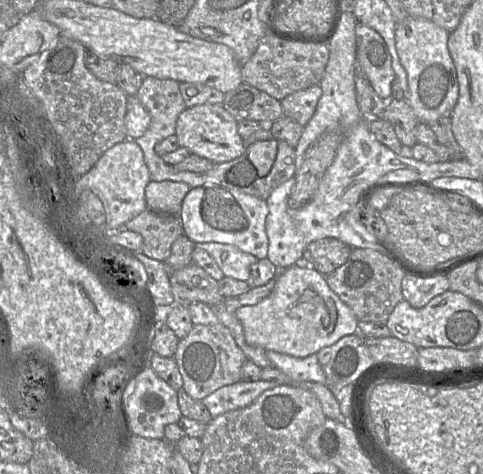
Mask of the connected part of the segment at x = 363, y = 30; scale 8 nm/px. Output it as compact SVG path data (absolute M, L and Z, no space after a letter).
M360 22L355 34L358 69L381 99L391 98L396 77L387 44L378 32Z

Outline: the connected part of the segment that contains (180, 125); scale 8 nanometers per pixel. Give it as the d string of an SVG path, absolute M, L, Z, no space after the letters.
M203 104L186 108L176 122L175 135L179 147L189 150L191 154L206 158L214 164L229 162L244 152L243 139L237 131L238 122L229 114L222 104Z

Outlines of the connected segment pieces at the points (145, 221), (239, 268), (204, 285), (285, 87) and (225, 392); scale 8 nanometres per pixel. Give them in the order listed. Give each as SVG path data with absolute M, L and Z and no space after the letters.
M150 209L128 221L124 227L143 237L141 252L145 256L162 262L170 256L174 241L184 234L178 215L157 213Z
M208 242L197 243L196 247L208 252L226 277L241 281L247 282L251 266L258 261L255 256L243 252L233 245Z
M191 263L182 269L170 272L170 285L175 297L175 303L190 304L192 302L203 302L211 306L220 323L222 323L230 330L236 344L243 351L247 360L252 361L254 364L261 368L273 366L272 362L267 356L266 350L258 346L249 345L246 342L242 324L236 317L235 312L228 311L224 306L224 299L227 297L223 297L221 295L219 291L218 281L213 279L201 267L197 266L194 263Z
M267 34L242 66L242 83L281 101L289 94L319 84L328 64L329 54L329 45L286 41Z
M239 381L219 388L202 402L214 419L226 412L251 405L264 391L278 385L280 384L274 381Z

